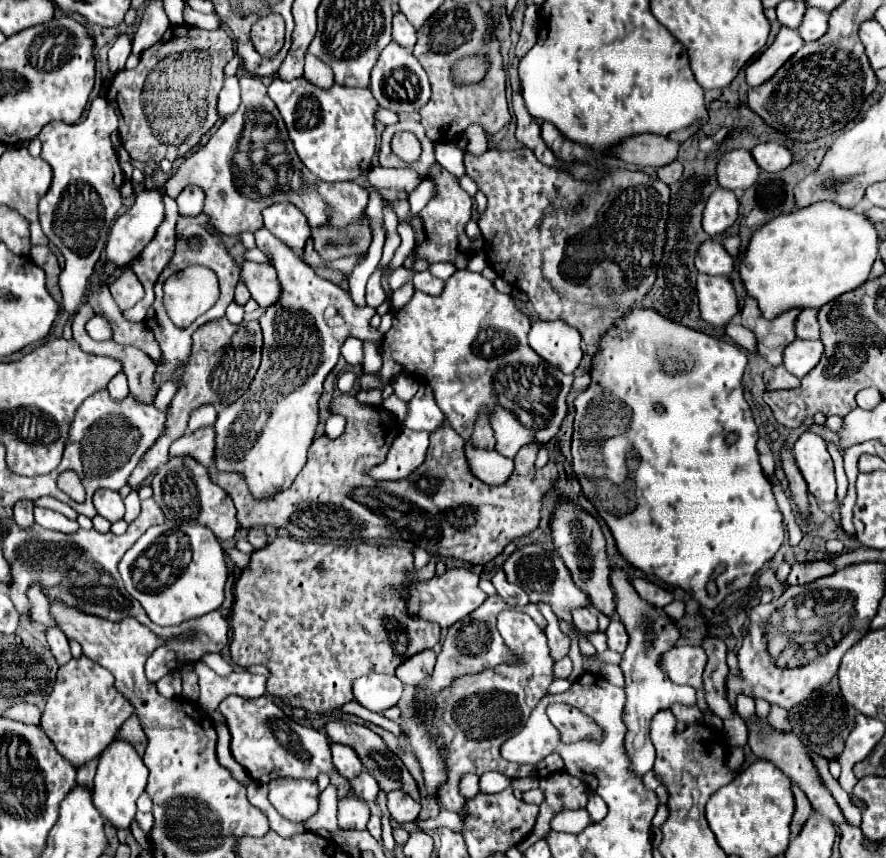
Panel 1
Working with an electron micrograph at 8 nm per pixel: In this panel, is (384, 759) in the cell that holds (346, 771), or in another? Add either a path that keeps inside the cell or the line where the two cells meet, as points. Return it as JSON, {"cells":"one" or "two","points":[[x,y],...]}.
{"cells":"two","points":[[334,743],[345,744],[353,748],[353,751],[356,751],[356,754],[360,757],[365,769]]}

